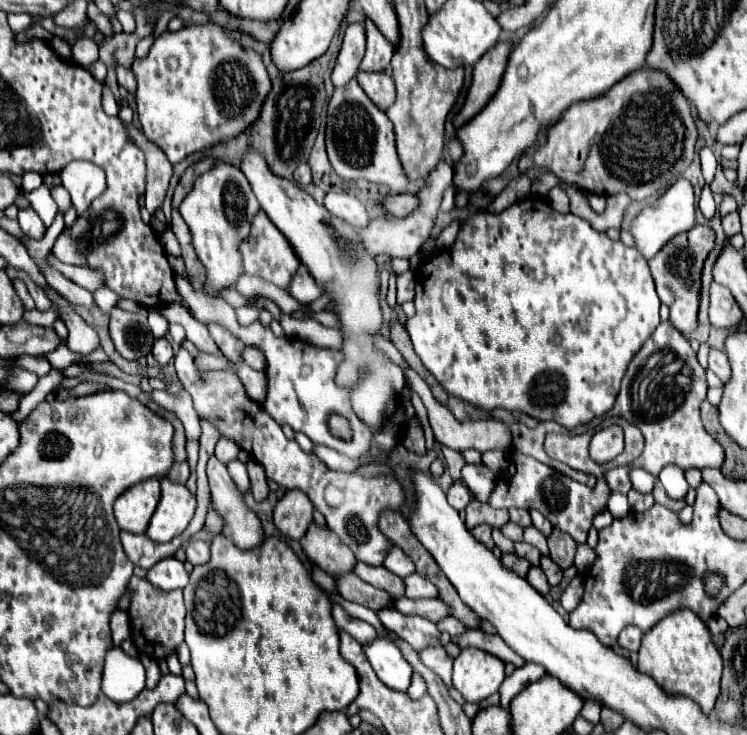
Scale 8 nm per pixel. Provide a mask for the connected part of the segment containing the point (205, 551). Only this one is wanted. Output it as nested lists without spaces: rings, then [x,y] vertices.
[[[191,540],[187,544],[187,560],[195,564],[205,564],[209,560],[209,542],[205,540]]]

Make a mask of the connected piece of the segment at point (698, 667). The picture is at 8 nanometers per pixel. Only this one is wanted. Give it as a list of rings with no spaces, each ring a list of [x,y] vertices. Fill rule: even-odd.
[[[679,608],[677,612],[671,612],[659,620],[647,634],[643,634],[637,668],[639,672],[651,676],[665,692],[693,698],[705,714],[713,710],[719,696],[723,660],[709,634],[707,624],[691,610]]]

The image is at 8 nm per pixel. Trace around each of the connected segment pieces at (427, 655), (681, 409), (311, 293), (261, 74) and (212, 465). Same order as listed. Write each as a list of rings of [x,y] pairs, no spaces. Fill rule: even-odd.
[[[437,646],[437,648],[425,648],[421,652],[421,660],[427,668],[431,668],[435,674],[441,676],[441,680],[445,682],[447,688],[451,688],[451,666],[453,666],[453,658],[445,652],[445,648]]]
[[[661,322],[629,364],[615,406],[609,410],[611,416],[621,416],[629,422],[635,422],[645,436],[645,448],[637,460],[607,472],[607,482],[613,492],[629,492],[629,470],[635,466],[659,476],[661,468],[667,464],[675,464],[683,470],[703,470],[707,466],[719,468],[723,464],[725,452],[721,444],[713,440],[713,436],[709,436],[701,424],[699,406],[705,400],[705,392],[705,370],[699,364],[689,340],[677,332],[671,322]]]
[[[301,264],[297,274],[293,276],[289,294],[301,304],[309,304],[309,302],[317,300],[323,292],[321,292],[321,288],[317,288],[317,280],[313,280],[313,276],[309,276],[309,272],[305,272],[305,266]]]
[[[183,26],[177,32],[163,32],[149,48],[149,54],[141,60],[133,60],[133,74],[137,78],[137,112],[143,124],[143,134],[155,142],[169,158],[171,164],[181,162],[189,152],[199,152],[211,144],[239,134],[249,126],[261,104],[271,90],[271,82],[261,58],[251,50],[243,48],[239,42],[233,42],[219,26]],[[175,56],[177,68],[169,66],[169,60]]]
[[[211,456],[207,462],[207,478],[211,488],[211,500],[225,520],[225,536],[245,550],[261,544],[263,530],[259,518],[243,504],[243,496],[235,488],[227,466],[221,464],[215,456]]]

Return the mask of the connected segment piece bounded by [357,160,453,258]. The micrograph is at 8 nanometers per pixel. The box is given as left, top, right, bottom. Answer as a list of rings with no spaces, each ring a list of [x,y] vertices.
[[[441,160],[441,164],[437,164],[437,168],[433,172],[429,172],[429,176],[425,176],[423,180],[425,180],[425,186],[415,194],[419,204],[409,216],[403,216],[403,218],[397,218],[397,216],[373,218],[367,228],[357,230],[357,236],[361,236],[361,244],[365,244],[365,250],[371,256],[387,254],[387,256],[393,256],[393,258],[409,258],[409,256],[413,256],[415,252],[421,250],[421,244],[425,242],[425,238],[429,236],[429,232],[435,224],[439,204],[441,204],[441,196],[453,180],[453,170],[445,160]]]

